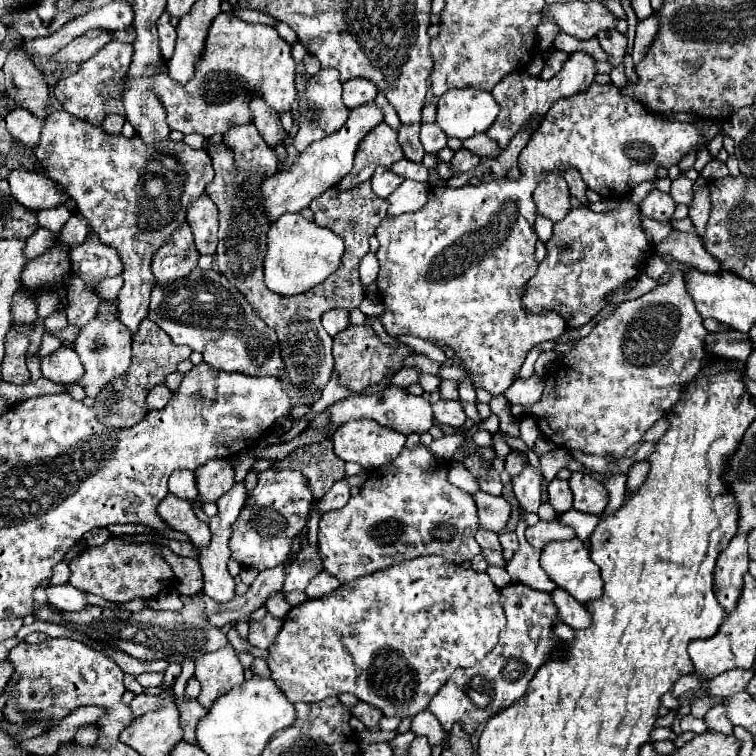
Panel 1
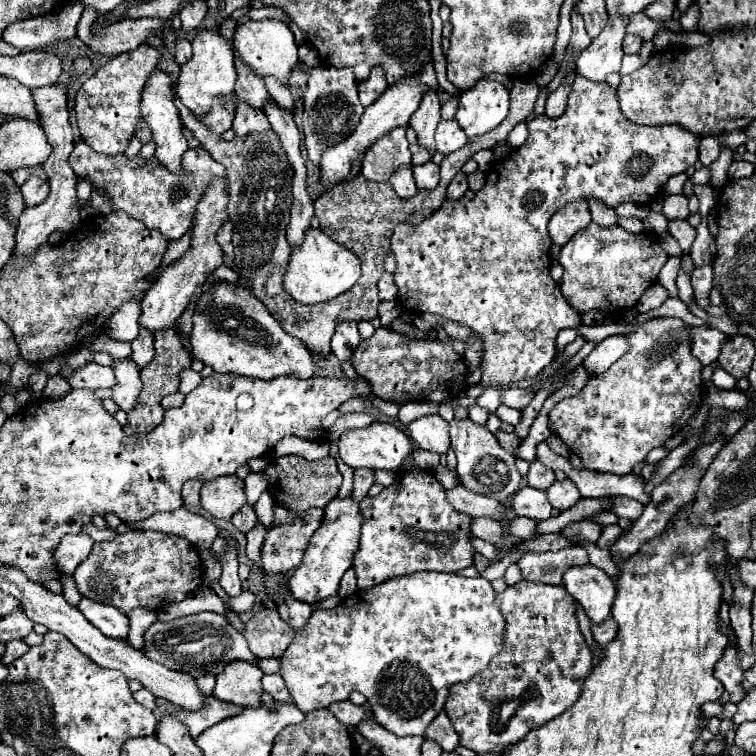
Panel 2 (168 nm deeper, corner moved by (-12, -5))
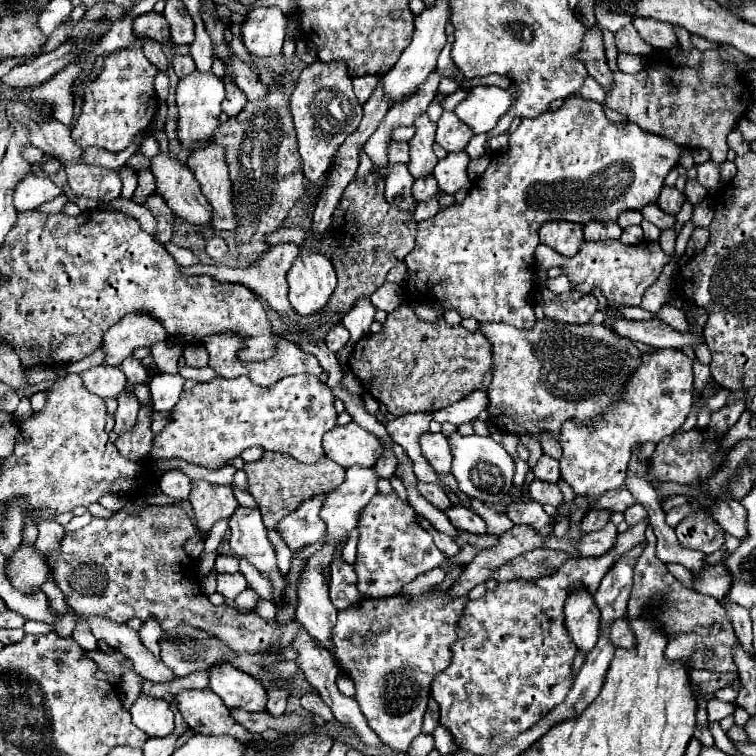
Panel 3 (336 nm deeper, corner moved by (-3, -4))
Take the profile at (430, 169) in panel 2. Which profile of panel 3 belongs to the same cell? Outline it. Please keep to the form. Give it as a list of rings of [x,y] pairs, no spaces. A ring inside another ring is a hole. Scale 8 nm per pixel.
[[[425,175],[421,179],[415,179],[415,183],[413,183],[413,197],[415,197],[415,201],[429,199],[437,191],[439,191],[439,187],[437,187],[437,181],[435,181],[433,175]]]

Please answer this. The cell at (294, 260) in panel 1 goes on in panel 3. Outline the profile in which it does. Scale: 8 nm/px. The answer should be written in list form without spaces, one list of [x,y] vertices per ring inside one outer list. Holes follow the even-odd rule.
[[[301,251],[287,273],[289,301],[299,315],[313,315],[325,307],[337,287],[337,273],[329,257],[319,251]]]

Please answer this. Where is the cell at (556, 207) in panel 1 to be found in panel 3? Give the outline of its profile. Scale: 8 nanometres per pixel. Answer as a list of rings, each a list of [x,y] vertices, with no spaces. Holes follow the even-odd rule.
[[[547,221],[539,229],[541,243],[561,255],[575,255],[583,243],[583,225],[571,221]]]

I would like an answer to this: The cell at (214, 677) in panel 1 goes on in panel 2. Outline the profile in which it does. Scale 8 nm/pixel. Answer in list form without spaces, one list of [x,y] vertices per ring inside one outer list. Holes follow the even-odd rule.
[[[234,660],[224,668],[222,674],[216,676],[216,686],[212,694],[224,702],[258,708],[264,692],[260,682],[262,676],[264,672],[258,666]]]

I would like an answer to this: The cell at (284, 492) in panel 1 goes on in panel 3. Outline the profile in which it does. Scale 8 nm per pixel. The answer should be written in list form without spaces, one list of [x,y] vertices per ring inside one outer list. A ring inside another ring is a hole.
[[[313,497],[311,501],[305,501],[297,511],[289,513],[277,525],[277,533],[293,553],[317,543],[325,535],[323,523],[319,519],[321,499],[323,497]]]

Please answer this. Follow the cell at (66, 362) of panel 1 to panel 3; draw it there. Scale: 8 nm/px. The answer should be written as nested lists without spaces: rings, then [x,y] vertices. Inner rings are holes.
[[[99,365],[99,367],[91,367],[83,371],[81,379],[91,393],[97,393],[103,399],[117,397],[119,391],[123,391],[127,385],[123,371],[119,371],[117,367],[107,367],[107,365]]]

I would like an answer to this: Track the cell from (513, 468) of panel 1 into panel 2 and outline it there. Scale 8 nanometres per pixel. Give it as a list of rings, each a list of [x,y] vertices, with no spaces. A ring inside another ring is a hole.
[[[534,460],[532,466],[530,466],[530,472],[528,472],[528,484],[534,486],[534,488],[540,488],[540,490],[546,490],[548,486],[552,486],[556,482],[556,476],[550,468],[546,468],[544,464],[540,464],[540,460]]]

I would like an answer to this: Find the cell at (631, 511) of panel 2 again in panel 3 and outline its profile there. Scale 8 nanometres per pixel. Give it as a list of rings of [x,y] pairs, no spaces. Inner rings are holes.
[[[637,503],[625,509],[625,521],[627,521],[627,525],[635,525],[635,523],[639,523],[645,517],[647,517],[645,509],[641,505],[637,505]]]

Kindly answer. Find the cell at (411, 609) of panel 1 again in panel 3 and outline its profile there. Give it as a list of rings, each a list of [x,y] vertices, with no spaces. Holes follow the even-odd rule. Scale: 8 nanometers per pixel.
[[[431,587],[427,589],[425,593],[421,593],[419,597],[417,595],[391,595],[391,597],[379,597],[379,599],[361,599],[357,603],[353,603],[351,607],[339,611],[337,615],[337,623],[335,627],[331,629],[331,641],[333,641],[333,649],[329,651],[331,657],[337,661],[339,669],[343,675],[347,675],[353,683],[355,683],[355,689],[357,689],[357,703],[363,711],[363,715],[367,717],[369,721],[369,727],[379,735],[379,739],[391,747],[391,749],[397,749],[397,751],[407,751],[407,747],[411,745],[411,741],[421,733],[421,723],[423,723],[423,715],[427,711],[427,701],[429,701],[429,695],[431,695],[431,683],[433,679],[443,673],[449,665],[451,665],[451,659],[453,659],[453,651],[451,651],[451,645],[459,639],[459,621],[463,617],[463,611],[469,603],[469,597],[451,597],[449,591],[439,591],[437,587]]]

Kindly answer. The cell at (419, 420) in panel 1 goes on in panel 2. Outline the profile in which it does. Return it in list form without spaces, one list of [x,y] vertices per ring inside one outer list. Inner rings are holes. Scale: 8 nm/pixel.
[[[438,414],[418,418],[408,426],[408,432],[422,450],[436,452],[436,454],[446,454],[450,450],[448,422],[442,420]]]

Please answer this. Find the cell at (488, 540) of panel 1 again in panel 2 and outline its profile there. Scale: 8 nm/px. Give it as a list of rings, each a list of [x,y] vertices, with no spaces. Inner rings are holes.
[[[482,516],[482,518],[472,518],[472,524],[470,524],[470,532],[472,536],[476,538],[482,538],[486,542],[500,542],[502,540],[502,526],[498,520],[492,520],[488,516]]]

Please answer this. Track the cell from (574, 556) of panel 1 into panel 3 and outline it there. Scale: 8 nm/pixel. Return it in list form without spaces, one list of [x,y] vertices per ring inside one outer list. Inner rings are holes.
[[[577,587],[571,591],[565,605],[565,623],[579,649],[587,653],[595,647],[601,631],[601,613],[589,589]]]

